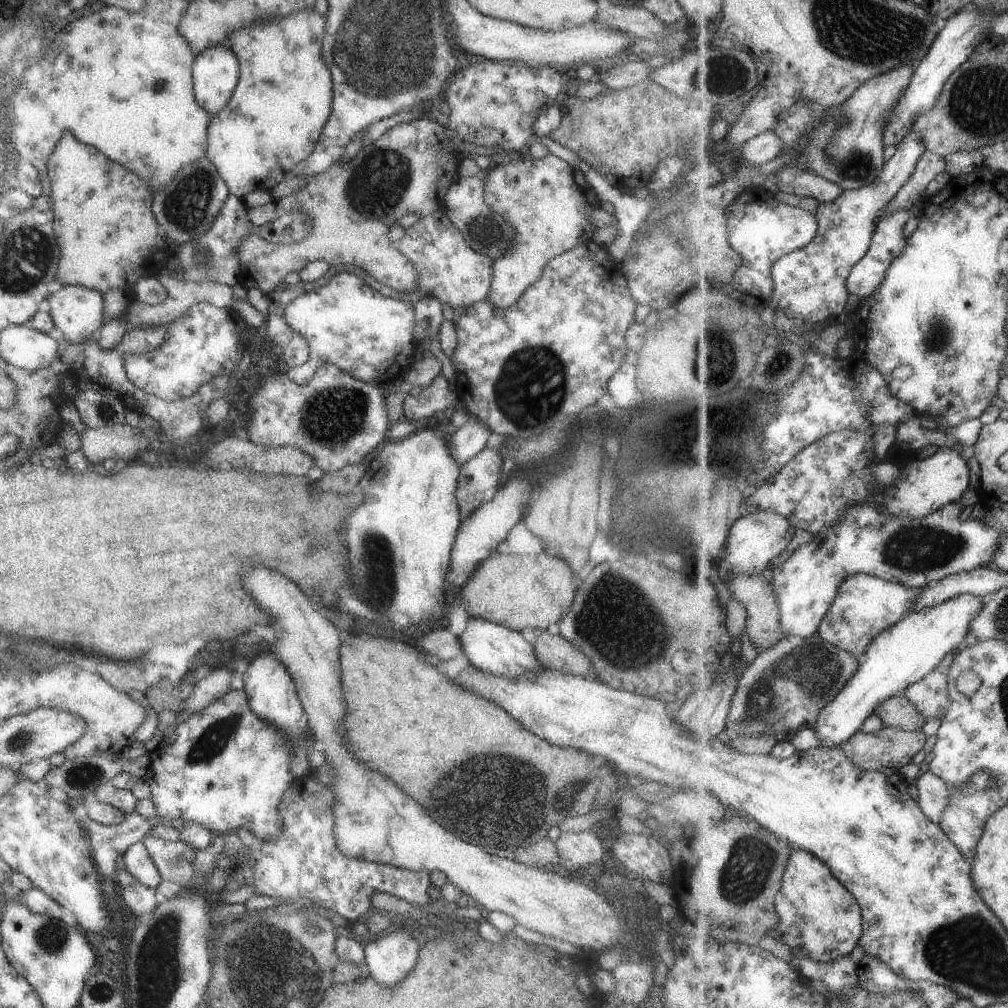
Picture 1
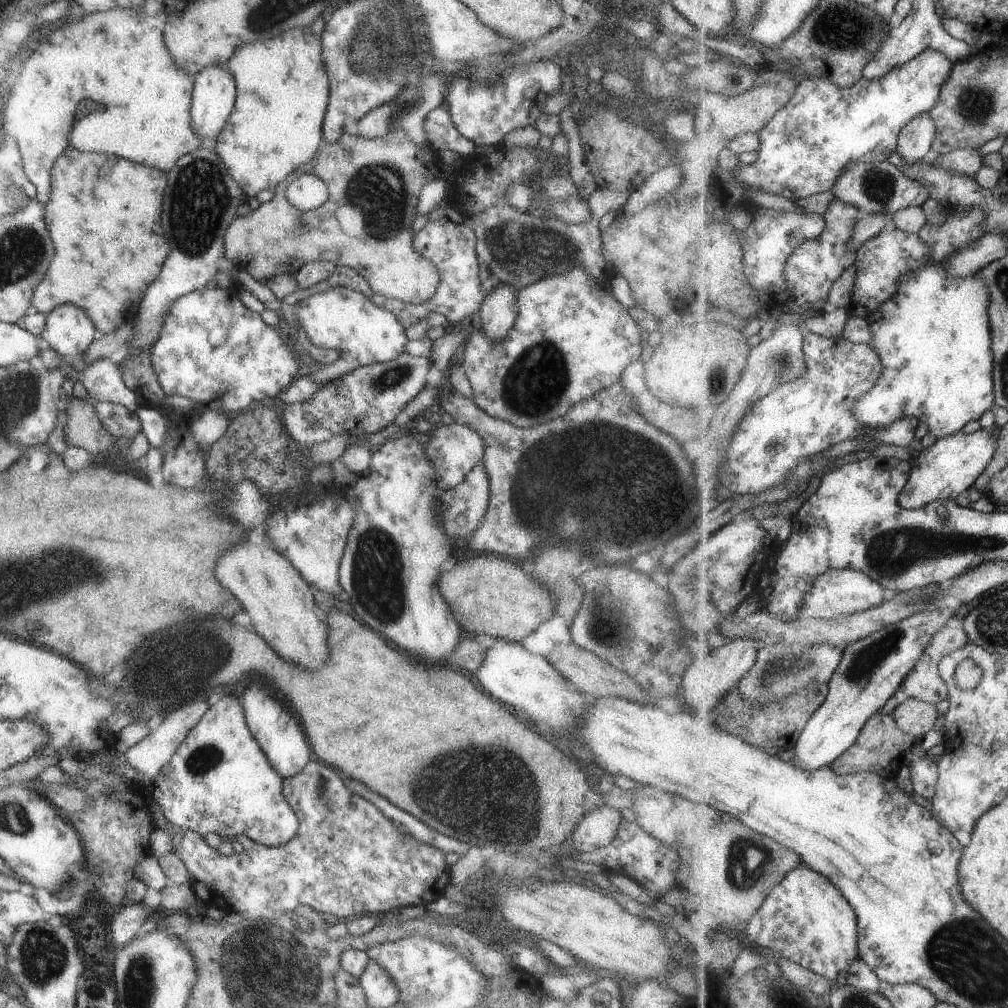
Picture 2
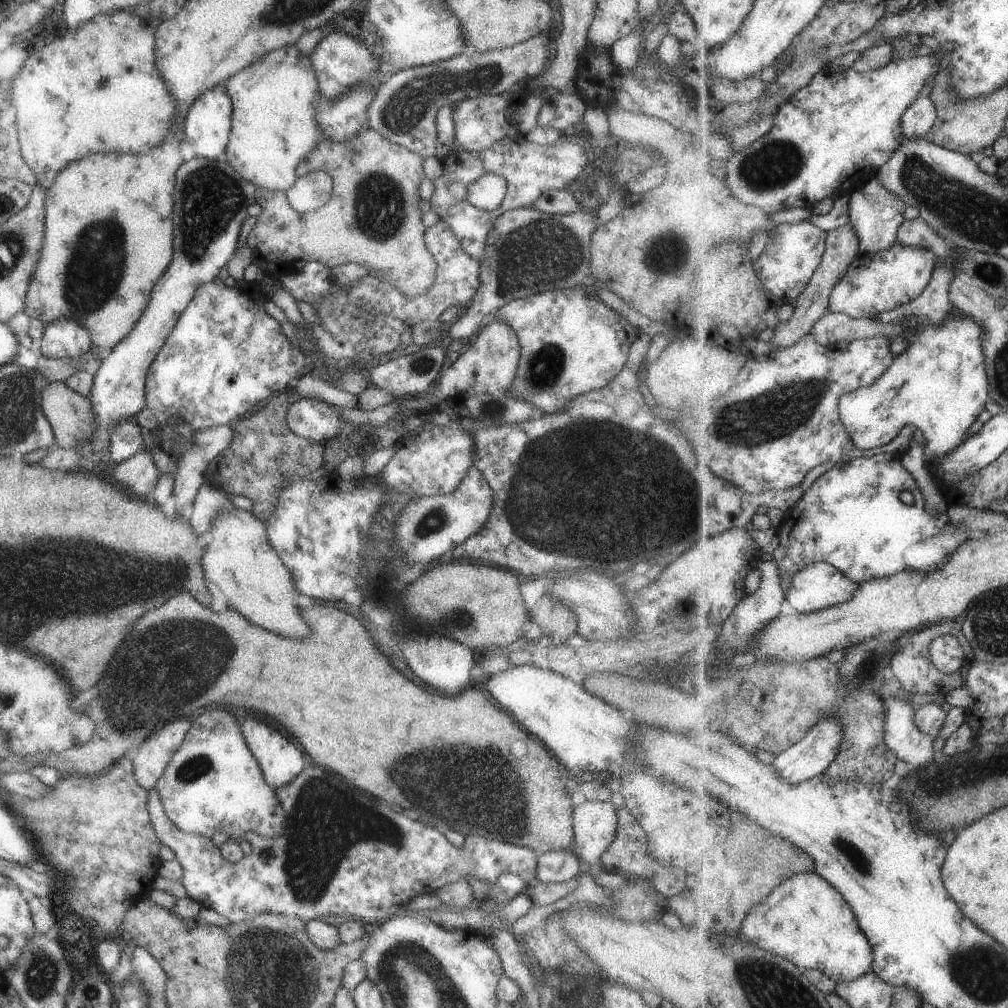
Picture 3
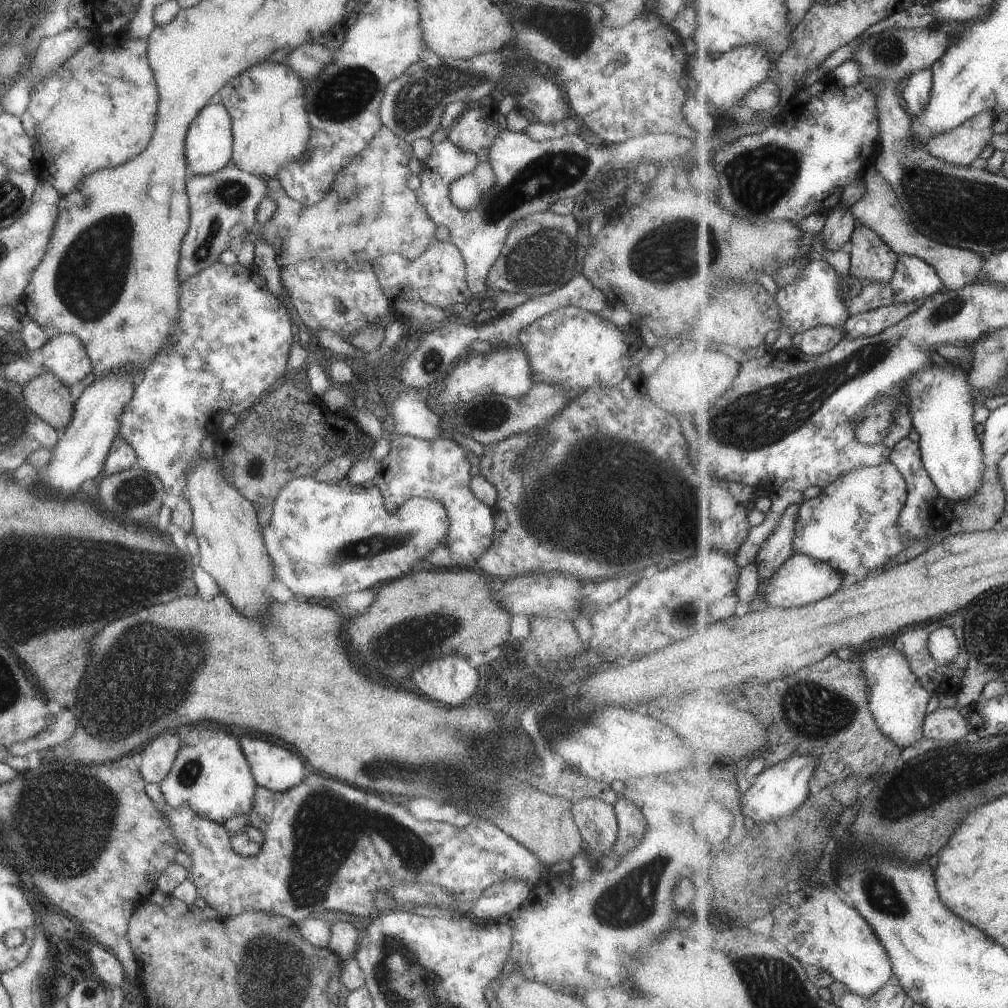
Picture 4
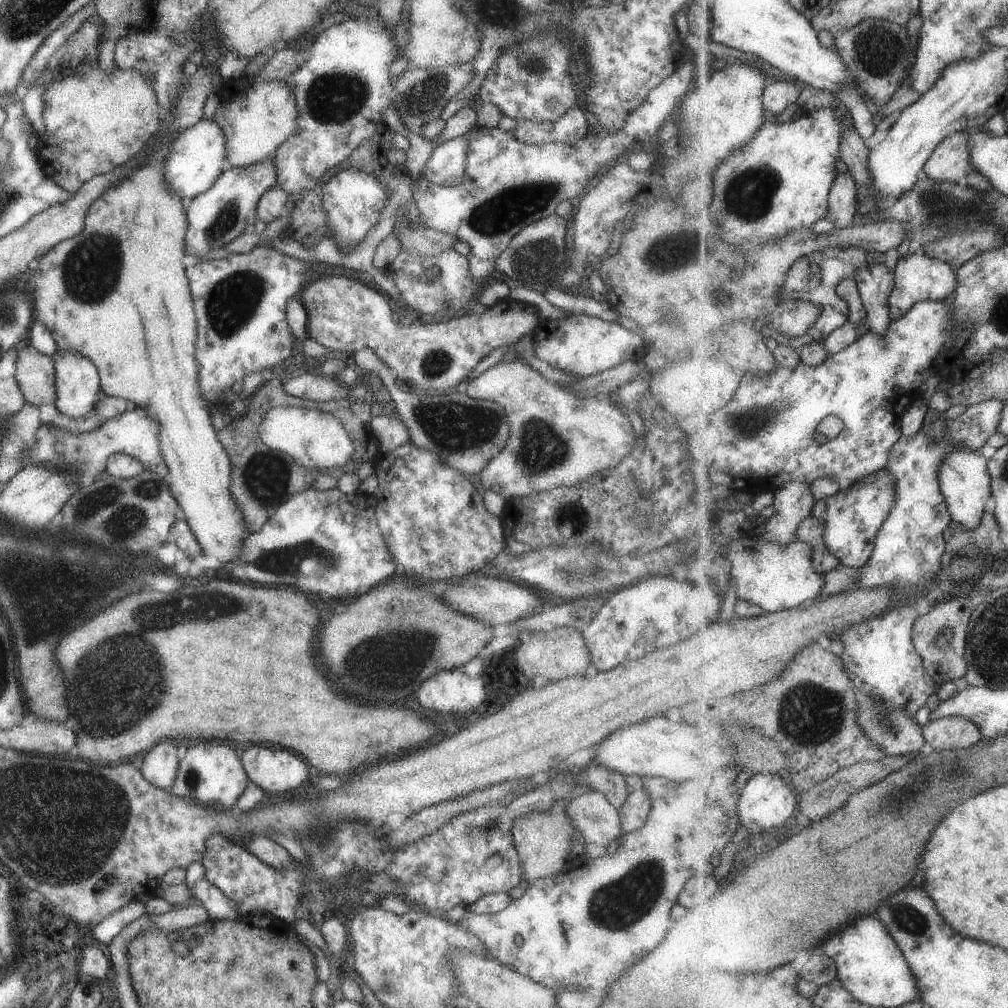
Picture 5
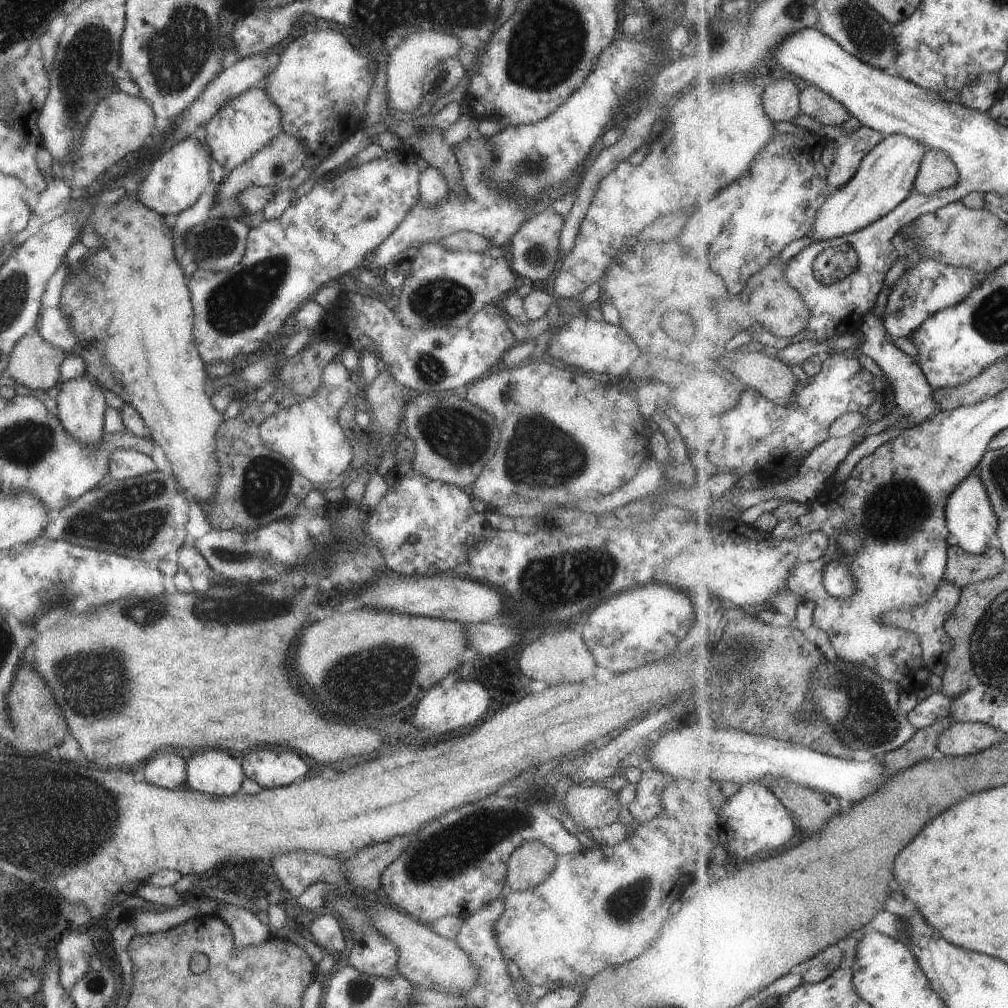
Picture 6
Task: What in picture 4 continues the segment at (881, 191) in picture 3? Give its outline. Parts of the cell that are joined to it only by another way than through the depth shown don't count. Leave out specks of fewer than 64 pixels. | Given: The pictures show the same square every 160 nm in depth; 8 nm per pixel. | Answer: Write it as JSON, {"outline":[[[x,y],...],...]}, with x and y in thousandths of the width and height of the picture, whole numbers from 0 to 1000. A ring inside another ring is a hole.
{"outline":[[[852,218],[846,229],[841,250],[844,258],[842,270],[865,279],[883,279],[893,258],[893,253],[873,232]]]}

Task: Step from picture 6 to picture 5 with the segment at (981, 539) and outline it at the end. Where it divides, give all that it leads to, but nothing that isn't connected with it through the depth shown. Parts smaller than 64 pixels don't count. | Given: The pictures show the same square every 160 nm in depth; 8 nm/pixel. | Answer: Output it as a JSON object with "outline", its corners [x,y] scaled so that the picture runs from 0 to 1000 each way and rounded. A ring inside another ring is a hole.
{"outline":[[[957,443],[945,447],[934,460],[932,474],[936,492],[938,494],[945,517],[965,526],[973,520],[976,510],[988,505],[988,496],[984,489],[981,451],[977,447],[968,447]]]}

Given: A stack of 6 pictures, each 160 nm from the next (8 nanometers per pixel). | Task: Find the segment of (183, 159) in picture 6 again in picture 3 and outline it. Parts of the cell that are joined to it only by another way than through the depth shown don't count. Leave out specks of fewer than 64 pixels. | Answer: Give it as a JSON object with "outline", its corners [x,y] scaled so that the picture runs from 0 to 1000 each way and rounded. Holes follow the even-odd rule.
{"outline":[[[219,83],[201,89],[188,101],[181,123],[181,136],[189,144],[193,156],[220,158],[228,128],[229,110],[229,98]]]}

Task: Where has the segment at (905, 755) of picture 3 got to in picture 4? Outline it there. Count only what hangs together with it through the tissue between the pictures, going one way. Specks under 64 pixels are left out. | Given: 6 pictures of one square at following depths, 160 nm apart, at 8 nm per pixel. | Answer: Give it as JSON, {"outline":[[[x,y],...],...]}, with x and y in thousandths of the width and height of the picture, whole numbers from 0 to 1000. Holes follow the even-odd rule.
{"outline":[[[884,639],[861,646],[853,654],[861,671],[863,701],[875,727],[895,743],[914,735],[917,732],[917,714],[921,709],[920,698],[926,688],[916,683],[900,652]]]}

